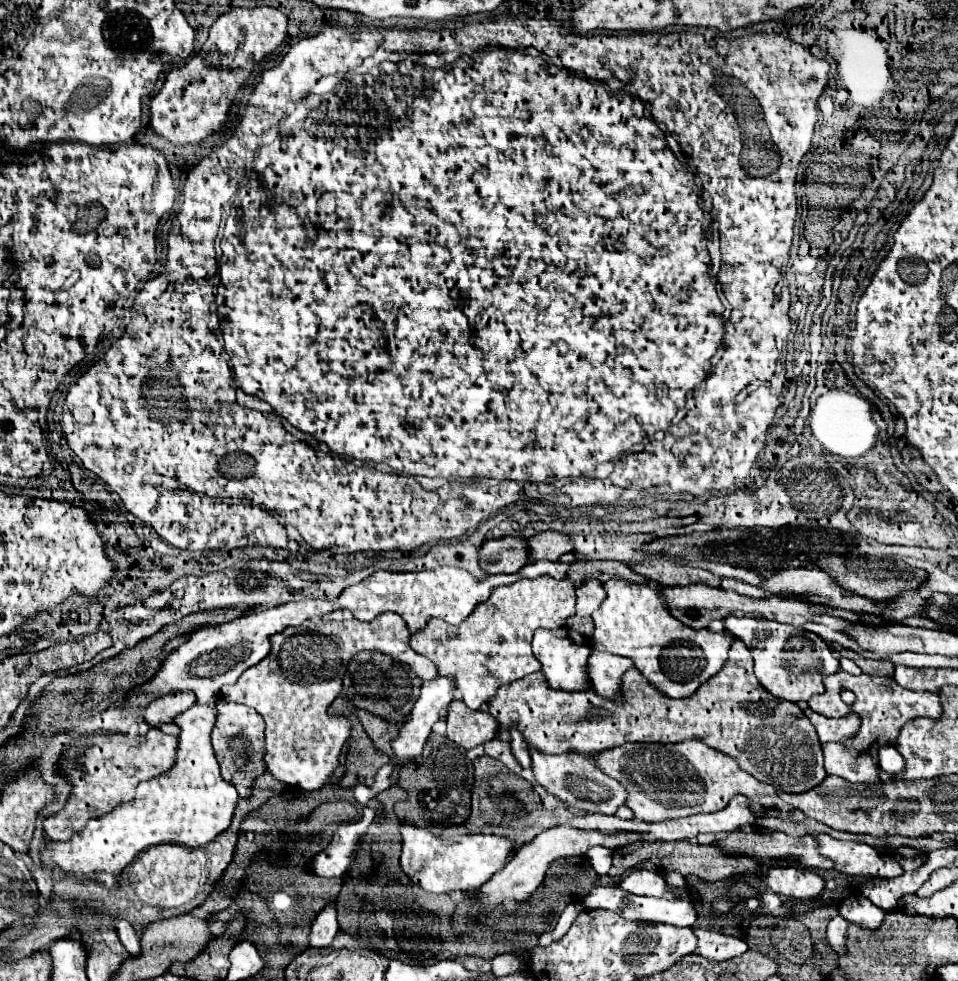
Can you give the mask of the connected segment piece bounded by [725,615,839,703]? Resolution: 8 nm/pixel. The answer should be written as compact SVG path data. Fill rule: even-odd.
M734 615L725 619L725 627L749 647L755 659L755 675L759 683L775 697L789 699L793 703L807 701L811 695L823 693L823 677L839 669L839 661L831 647L815 633L805 631L801 627Z

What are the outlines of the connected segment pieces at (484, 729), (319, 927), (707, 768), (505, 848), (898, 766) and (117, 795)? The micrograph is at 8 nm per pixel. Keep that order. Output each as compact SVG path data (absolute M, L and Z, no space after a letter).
M453 701L447 709L447 737L463 749L473 749L495 739L497 729L491 713L471 711L463 701Z
M331 903L331 905L327 905L325 909L321 909L321 911L317 913L315 921L311 923L309 947L315 947L315 949L329 947L337 931L339 931L337 911L335 911L335 903Z
M697 739L669 745L629 743L617 749L607 749L595 757L603 773L609 773L609 777L621 781L621 785L629 789L627 807L633 809L635 817L641 821L663 821L695 813L715 813L719 809L725 809L735 795L745 795L749 799L751 811L757 817L781 817L793 823L805 821L805 815L793 805L785 803L771 785L751 777L737 765L733 757L715 751Z
M401 825L403 853L401 869L403 873L427 893L473 893L483 883L487 883L497 871L501 871L515 855L513 841L495 835L467 835L457 843L445 843L431 831L419 825Z
M893 745L881 747L881 751L879 751L879 767L889 771L889 773L897 773L897 771L903 769L903 761L901 761L901 757L899 757L899 753L897 753L897 749Z
M149 729L145 737L97 731L75 739L75 743L71 743L71 747L67 747L59 759L59 773L69 779L71 793L65 807L45 819L45 835L55 841L65 841L73 833L77 833L77 829L81 829L85 821L101 817L113 811L117 805L131 801L139 781L153 779L173 765L175 749L177 737L165 735L159 729Z

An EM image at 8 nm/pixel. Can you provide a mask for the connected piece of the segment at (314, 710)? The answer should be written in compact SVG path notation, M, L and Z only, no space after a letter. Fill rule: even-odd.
M381 613L381 617L377 617L377 621L371 621L371 623L363 623L357 619L349 619L341 623L305 621L299 627L289 627L283 633L277 633L273 637L273 649L269 651L269 657L249 667L235 685L225 685L225 689L221 689L221 695L225 701L243 703L247 707L257 709L257 713L263 715L267 725L265 763L267 763L267 771L273 773L279 781L291 787L313 791L313 789L321 789L333 775L333 771L339 765L339 755L343 745L349 739L351 723L349 719L343 719L339 715L329 715L329 707L341 691L343 675L351 657L357 655L359 651L376 651L391 655L395 661L409 665L423 681L437 677L437 667L427 657L417 655L409 647L409 629L403 617L399 617L397 613Z

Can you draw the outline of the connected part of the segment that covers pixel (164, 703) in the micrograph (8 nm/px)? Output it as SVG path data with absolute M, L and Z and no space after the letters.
M169 691L167 695L151 701L151 705L145 707L143 719L151 727L159 727L161 723L171 723L177 713L183 713L193 703L195 703L193 691Z

